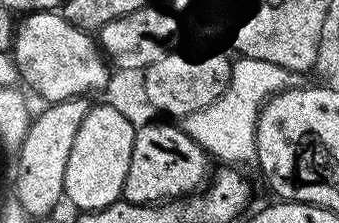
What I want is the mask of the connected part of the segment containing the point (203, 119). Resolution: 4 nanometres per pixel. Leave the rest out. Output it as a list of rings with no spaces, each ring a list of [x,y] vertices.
[[[237,56],[232,62],[230,81],[222,97],[203,109],[183,116],[180,126],[200,148],[215,160],[218,158],[219,162],[226,165],[246,163],[249,167],[253,166],[257,159],[257,119],[261,109],[277,92],[299,87],[301,83],[302,75],[299,71],[291,71],[261,58]]]

